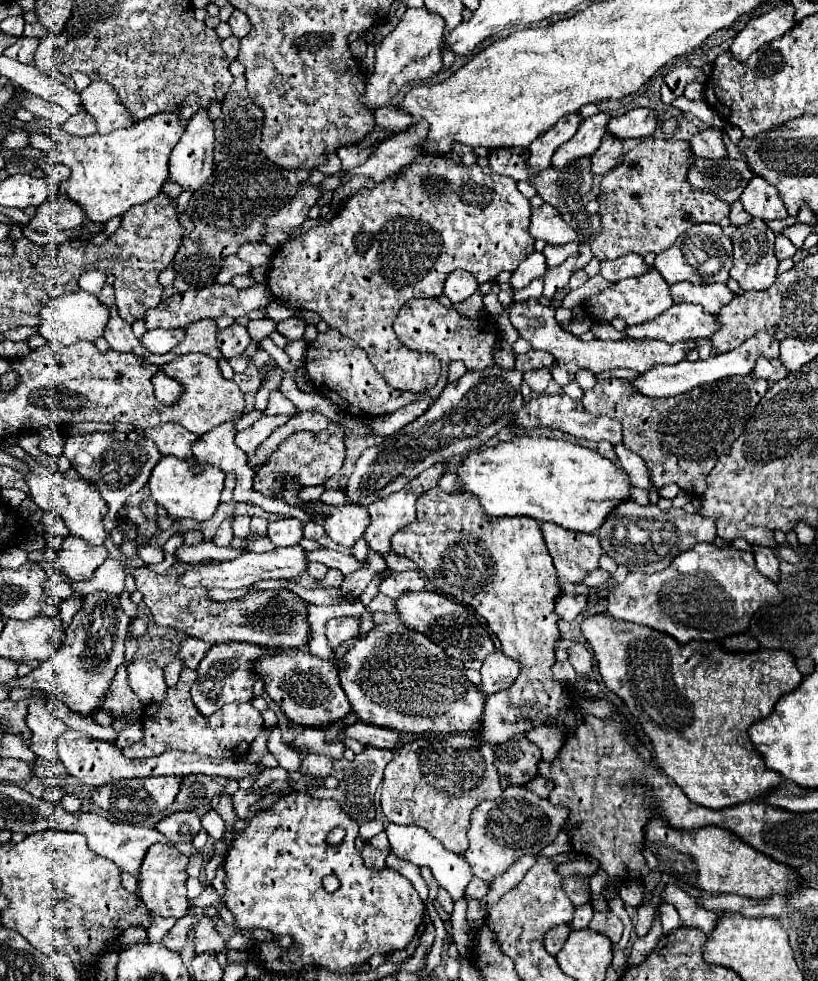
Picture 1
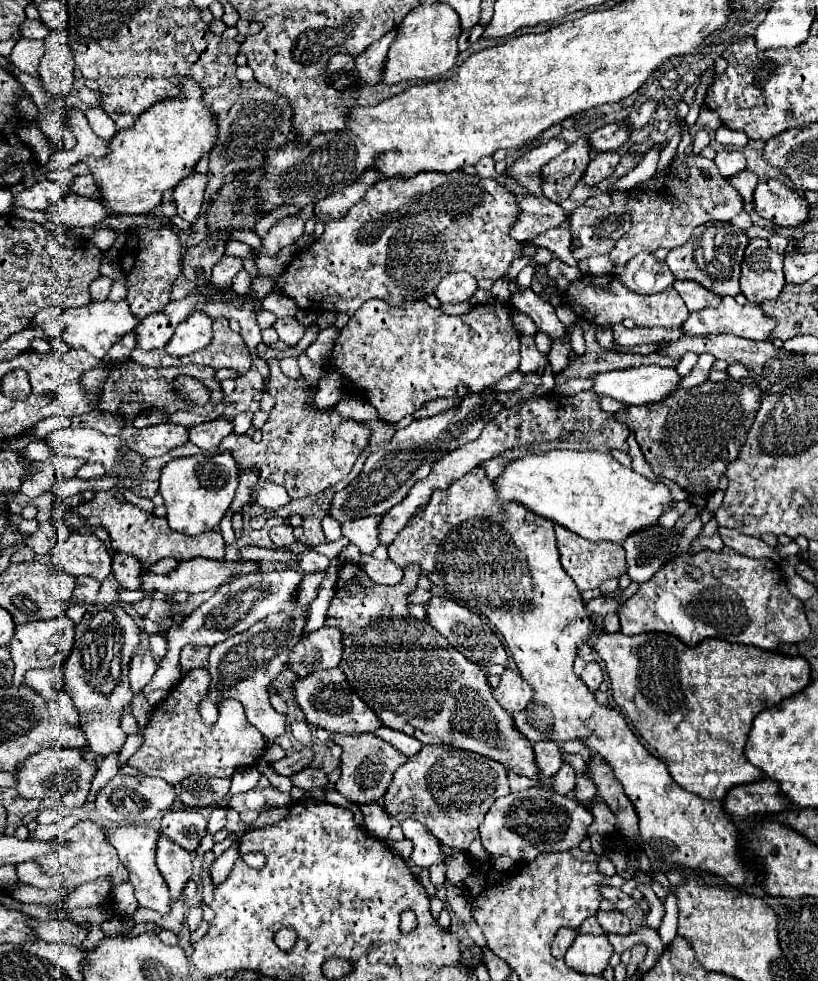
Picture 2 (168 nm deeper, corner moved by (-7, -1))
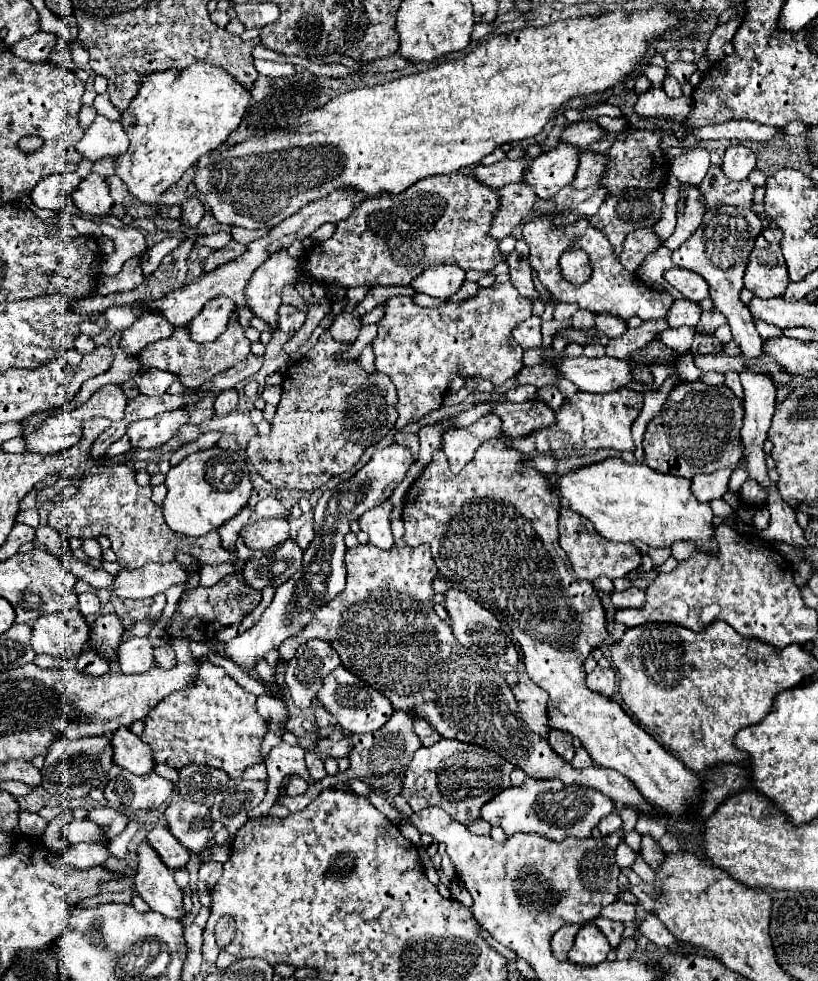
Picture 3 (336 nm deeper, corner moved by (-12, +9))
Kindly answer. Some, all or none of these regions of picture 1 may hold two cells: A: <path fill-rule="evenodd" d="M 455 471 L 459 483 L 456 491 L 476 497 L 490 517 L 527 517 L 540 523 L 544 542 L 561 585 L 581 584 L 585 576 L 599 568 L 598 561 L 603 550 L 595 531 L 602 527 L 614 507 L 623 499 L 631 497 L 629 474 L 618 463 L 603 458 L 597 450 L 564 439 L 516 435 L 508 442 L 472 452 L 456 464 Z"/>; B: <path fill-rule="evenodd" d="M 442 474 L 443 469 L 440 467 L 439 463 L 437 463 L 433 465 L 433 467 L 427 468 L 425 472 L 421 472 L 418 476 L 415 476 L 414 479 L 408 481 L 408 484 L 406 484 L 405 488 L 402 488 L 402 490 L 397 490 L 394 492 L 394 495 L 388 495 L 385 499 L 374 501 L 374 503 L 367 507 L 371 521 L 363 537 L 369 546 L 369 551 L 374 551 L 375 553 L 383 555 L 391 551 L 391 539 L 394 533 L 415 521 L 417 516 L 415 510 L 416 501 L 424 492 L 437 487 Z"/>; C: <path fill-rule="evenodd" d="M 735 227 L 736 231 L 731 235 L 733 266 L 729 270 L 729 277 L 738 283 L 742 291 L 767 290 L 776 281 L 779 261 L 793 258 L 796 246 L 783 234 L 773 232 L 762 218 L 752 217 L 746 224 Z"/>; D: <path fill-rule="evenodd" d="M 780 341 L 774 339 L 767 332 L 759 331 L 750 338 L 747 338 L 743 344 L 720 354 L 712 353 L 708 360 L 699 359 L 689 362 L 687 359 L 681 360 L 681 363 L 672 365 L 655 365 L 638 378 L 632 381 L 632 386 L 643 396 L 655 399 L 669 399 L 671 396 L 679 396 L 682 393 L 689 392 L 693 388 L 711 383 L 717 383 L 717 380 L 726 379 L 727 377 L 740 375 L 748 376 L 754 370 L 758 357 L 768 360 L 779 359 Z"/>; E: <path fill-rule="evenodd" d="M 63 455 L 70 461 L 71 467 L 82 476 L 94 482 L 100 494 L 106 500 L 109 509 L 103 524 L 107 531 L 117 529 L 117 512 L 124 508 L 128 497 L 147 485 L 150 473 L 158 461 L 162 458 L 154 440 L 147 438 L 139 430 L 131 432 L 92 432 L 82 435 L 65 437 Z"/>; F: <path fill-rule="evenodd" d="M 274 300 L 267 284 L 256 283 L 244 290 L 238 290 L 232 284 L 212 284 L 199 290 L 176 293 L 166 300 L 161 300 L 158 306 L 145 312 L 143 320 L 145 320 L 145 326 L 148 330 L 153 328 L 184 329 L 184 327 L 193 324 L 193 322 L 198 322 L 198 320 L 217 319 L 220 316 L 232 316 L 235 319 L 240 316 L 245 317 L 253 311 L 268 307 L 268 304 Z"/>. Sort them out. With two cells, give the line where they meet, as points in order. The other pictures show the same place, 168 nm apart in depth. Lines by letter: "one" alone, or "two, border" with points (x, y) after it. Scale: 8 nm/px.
A: two, border (540, 523), (542, 521), (550, 521), (571, 530), (584, 531), (588, 534), (594, 533)
B: one
C: two, border (777, 234), (773, 243), (773, 252), (778, 261)
D: one
E: one
F: one

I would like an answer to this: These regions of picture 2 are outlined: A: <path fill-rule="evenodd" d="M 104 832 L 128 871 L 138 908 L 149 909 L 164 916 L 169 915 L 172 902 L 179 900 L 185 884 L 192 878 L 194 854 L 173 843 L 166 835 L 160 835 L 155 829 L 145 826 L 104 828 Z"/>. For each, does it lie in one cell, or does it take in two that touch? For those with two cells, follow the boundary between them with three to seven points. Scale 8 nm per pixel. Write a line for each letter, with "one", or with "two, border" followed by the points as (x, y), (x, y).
A: two, border (160, 835), (156, 839), (155, 864), (168, 888), (172, 901)

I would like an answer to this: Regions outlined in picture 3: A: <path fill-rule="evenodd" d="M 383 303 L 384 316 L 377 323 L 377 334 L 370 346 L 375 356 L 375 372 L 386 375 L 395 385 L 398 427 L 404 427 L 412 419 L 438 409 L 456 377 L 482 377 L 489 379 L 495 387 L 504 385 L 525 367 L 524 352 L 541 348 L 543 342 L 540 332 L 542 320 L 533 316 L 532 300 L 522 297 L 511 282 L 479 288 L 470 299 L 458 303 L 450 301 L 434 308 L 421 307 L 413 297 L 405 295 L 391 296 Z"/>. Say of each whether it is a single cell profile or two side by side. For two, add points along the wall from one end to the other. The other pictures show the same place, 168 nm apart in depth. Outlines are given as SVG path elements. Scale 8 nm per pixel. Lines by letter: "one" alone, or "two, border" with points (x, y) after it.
A: two, border (533, 316), (526, 318), (511, 332), (513, 338), (524, 351)

